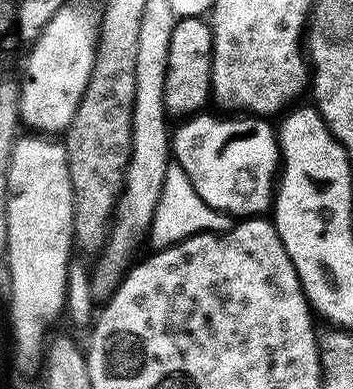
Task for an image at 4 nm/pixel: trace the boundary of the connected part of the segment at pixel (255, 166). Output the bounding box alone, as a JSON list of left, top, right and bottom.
[172,111,280,219]

